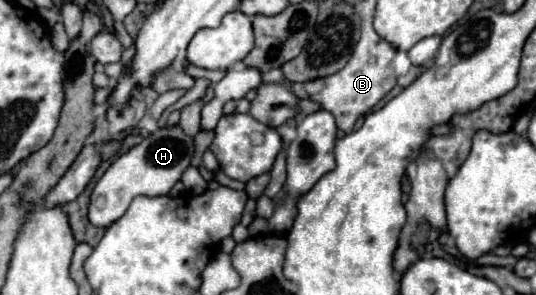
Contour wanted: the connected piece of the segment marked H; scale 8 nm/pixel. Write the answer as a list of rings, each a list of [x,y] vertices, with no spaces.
[[[180,126],[174,128],[160,128],[148,138],[142,140],[142,144],[134,146],[130,152],[120,156],[96,182],[92,196],[90,196],[90,208],[88,208],[88,220],[98,228],[108,228],[118,218],[124,216],[130,202],[136,196],[148,196],[158,198],[170,192],[170,188],[180,180],[182,172],[190,166],[190,158],[194,152],[194,142],[190,136],[186,136]]]

